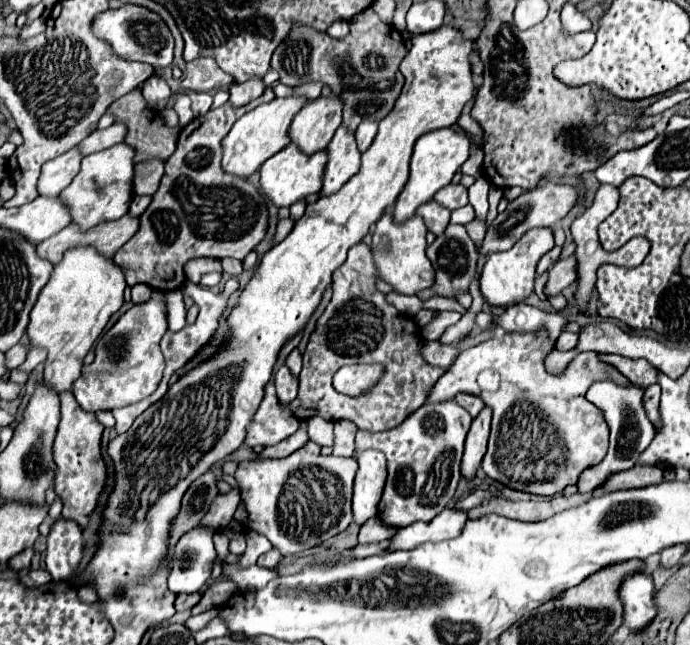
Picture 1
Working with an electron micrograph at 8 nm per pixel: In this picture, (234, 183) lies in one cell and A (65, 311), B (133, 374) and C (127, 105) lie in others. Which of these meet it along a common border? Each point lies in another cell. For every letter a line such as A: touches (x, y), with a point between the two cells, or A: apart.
A: touches (122, 270)
B: touches (158, 290)
C: touches (175, 145)

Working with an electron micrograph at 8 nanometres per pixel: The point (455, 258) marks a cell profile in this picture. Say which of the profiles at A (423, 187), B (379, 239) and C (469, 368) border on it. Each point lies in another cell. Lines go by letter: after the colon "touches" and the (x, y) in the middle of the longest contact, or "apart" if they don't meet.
A: apart
B: touches (431, 264)
C: apart

